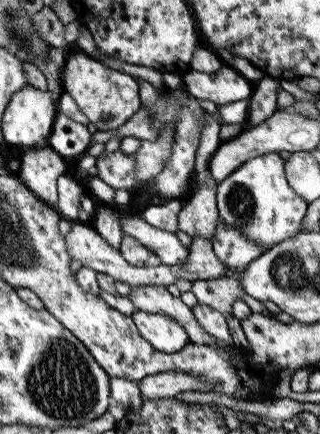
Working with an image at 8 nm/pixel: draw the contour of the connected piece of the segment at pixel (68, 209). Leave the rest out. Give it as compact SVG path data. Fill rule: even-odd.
M69 174L59 176L57 179L58 200L55 208L64 219L75 223L80 218L81 199L87 194L85 184Z

